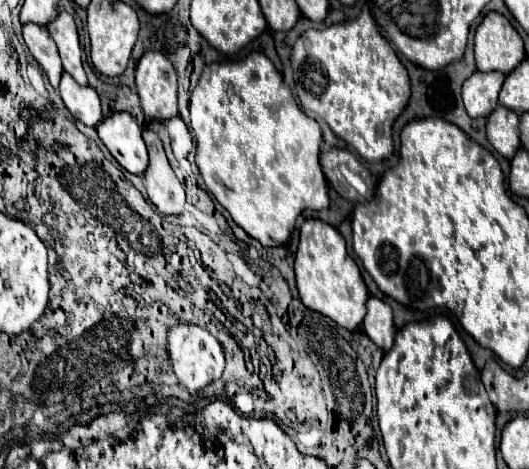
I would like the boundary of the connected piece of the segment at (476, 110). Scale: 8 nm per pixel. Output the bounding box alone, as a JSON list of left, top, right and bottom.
[463,71,505,119]

